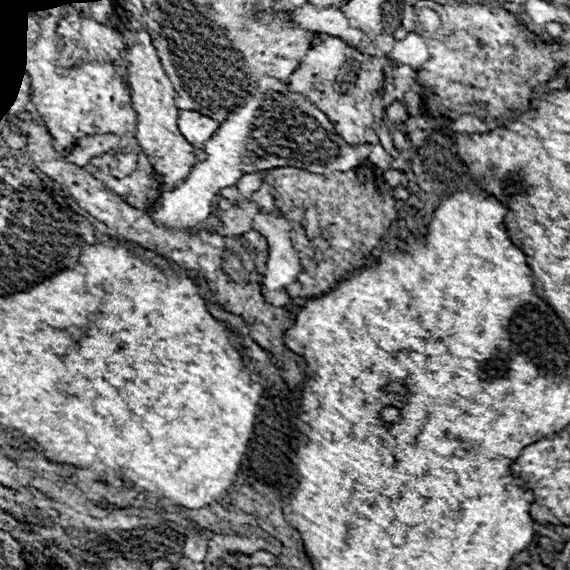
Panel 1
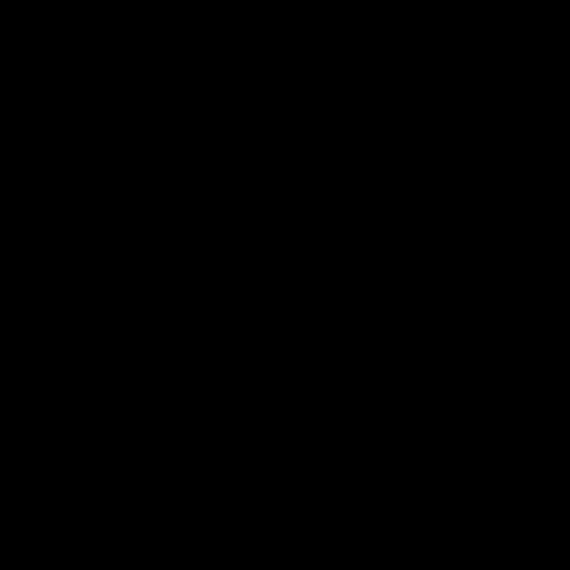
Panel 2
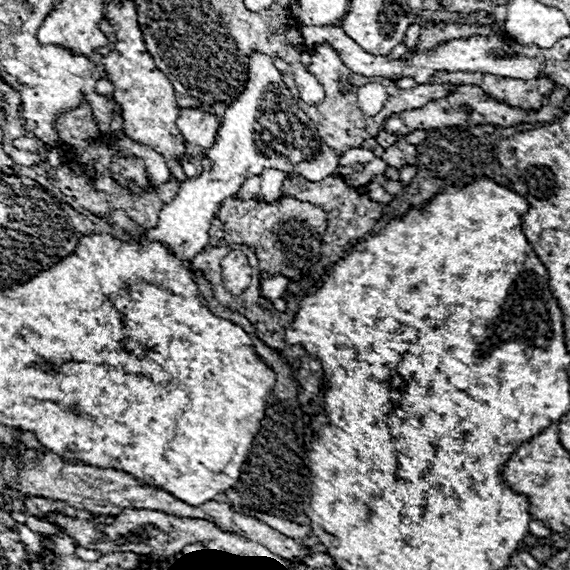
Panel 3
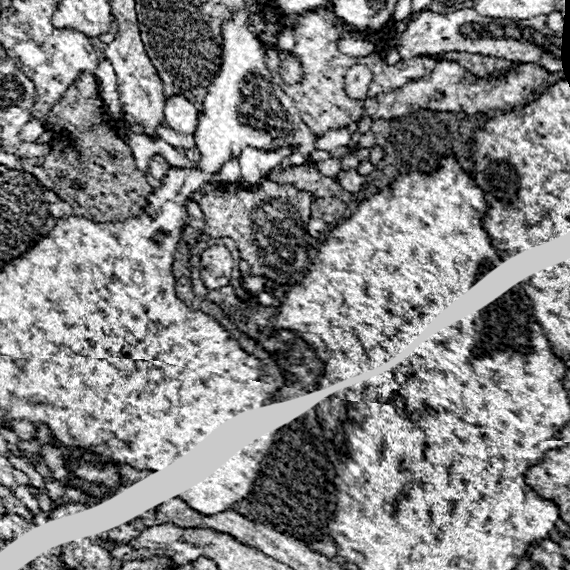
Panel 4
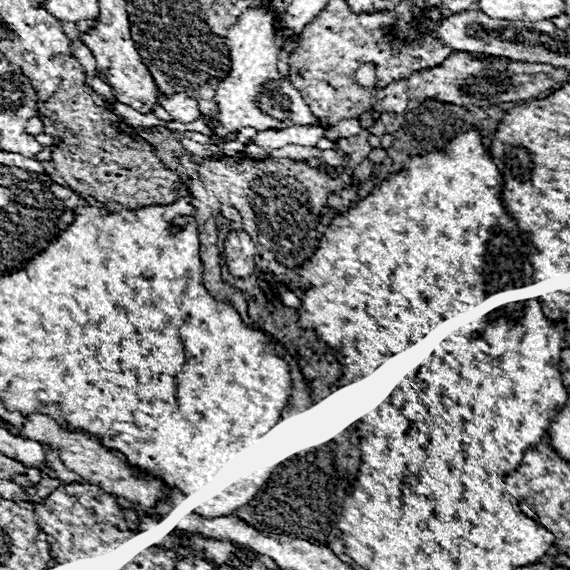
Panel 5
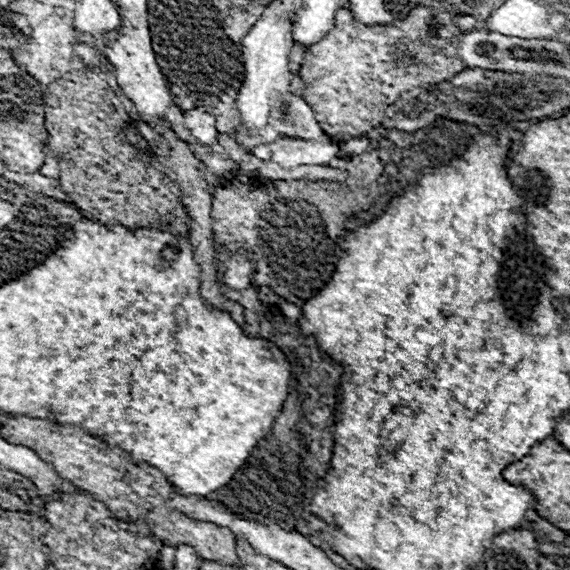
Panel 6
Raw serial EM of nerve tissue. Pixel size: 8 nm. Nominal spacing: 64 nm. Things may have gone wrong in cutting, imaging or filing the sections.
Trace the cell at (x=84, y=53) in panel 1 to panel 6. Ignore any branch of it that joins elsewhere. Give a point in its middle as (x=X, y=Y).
(x=95, y=14)

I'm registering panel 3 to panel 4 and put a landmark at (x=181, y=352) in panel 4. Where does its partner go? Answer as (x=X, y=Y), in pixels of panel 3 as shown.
(x=208, y=356)

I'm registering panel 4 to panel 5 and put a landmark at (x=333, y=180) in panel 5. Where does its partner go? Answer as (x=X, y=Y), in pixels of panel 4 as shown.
(x=323, y=192)

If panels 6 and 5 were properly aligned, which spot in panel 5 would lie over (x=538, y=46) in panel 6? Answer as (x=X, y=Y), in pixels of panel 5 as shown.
(x=524, y=28)

